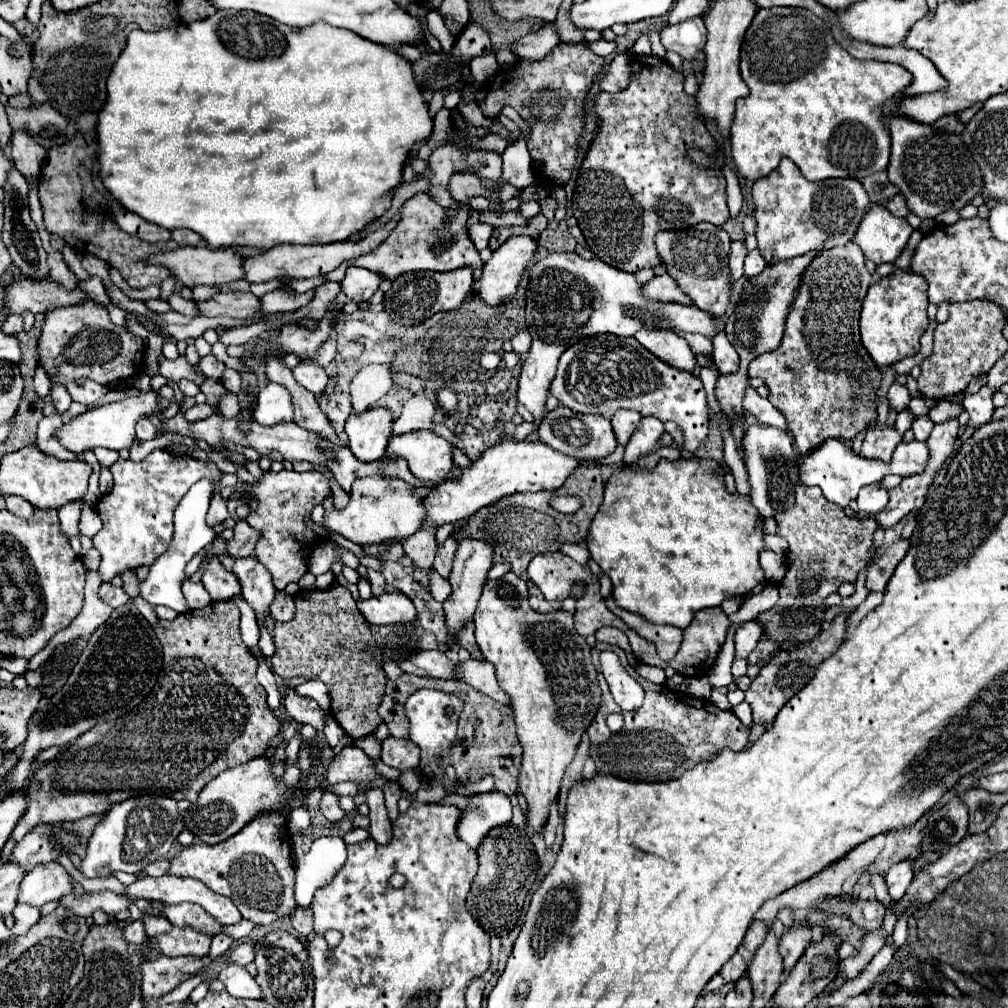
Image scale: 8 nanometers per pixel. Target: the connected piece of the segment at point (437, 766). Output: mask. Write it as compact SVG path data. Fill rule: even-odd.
M417 690L415 694L409 696L409 700L405 704L405 712L407 712L407 718L411 722L411 740L421 748L419 770L423 772L423 776L427 780L443 782L449 792L455 792L457 788L465 786L463 782L455 782L455 770L453 768L441 766L441 758L449 754L449 748L455 740L455 730L457 730L457 720L459 720L461 708L463 708L463 702L459 698L455 698L453 694L439 692L439 690ZM447 706L453 708L451 716L443 712Z

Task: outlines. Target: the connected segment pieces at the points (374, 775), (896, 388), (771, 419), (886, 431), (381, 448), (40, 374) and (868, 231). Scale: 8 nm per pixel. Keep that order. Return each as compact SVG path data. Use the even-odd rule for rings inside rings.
M355 745L343 748L335 762L331 762L327 770L327 782L339 784L339 782L359 782L363 786L373 786L373 782L379 778L379 772L375 770L373 762L365 756L365 752Z
M895 382L895 384L889 388L889 394L895 394L895 400L893 400L891 404L895 404L897 412L901 412L901 410L909 404L909 400L911 400L907 386L901 386L899 382Z
M749 388L749 394L743 400L743 404L747 406L747 412L757 418L757 422L767 424L767 426L779 426L781 430L787 430L787 422L783 414L767 398L761 398L753 388Z
M867 426L867 434L861 446L861 456L879 458L887 462L891 460L891 454L901 440L903 440L903 434L899 434L891 426Z
M373 408L361 414L351 414L345 422L351 452L363 462L383 458L391 438L391 424L393 414L385 408Z
M37 366L37 370L35 370L35 392L39 394L39 398L45 398L49 394L51 386L53 386L53 382L47 376L47 372L41 366Z
M875 204L863 216L853 240L859 244L865 258L879 266L895 262L895 258L905 250L911 234L913 228L905 218L897 218L885 206Z

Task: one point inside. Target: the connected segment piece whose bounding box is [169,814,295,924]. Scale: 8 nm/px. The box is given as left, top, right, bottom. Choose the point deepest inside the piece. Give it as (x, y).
(254, 869)

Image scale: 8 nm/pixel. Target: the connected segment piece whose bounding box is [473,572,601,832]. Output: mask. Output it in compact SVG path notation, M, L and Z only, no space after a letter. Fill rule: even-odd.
M513 572L501 576L499 580L487 580L473 622L475 622L475 638L485 660L489 660L495 666L499 686L511 696L517 734L523 746L519 794L527 800L529 826L541 832L547 822L549 808L557 798L563 772L573 760L581 736L591 726L597 714L597 708L601 704L601 688L597 682L597 670L591 664L591 646L583 636L577 634L573 626L573 614L565 610L557 610L553 614L539 614L529 606L527 600L529 600L527 584Z

